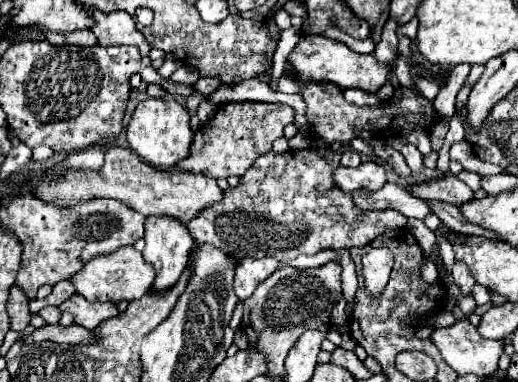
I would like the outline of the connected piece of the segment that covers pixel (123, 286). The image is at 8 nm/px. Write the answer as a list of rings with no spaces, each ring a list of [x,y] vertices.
[[[133,247],[117,249],[117,253],[109,253],[105,257],[95,257],[93,261],[85,263],[85,269],[81,273],[75,273],[69,281],[73,283],[75,291],[83,295],[89,301],[135,301],[137,297],[143,297],[151,285],[153,285],[155,269],[143,261],[141,253]]]

